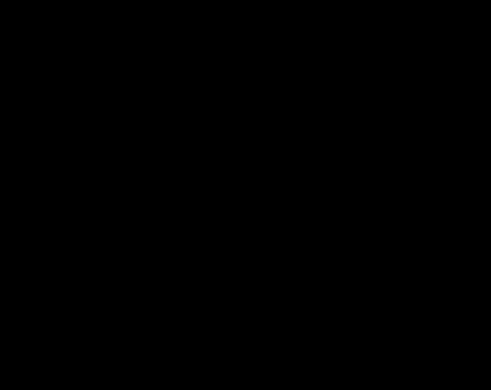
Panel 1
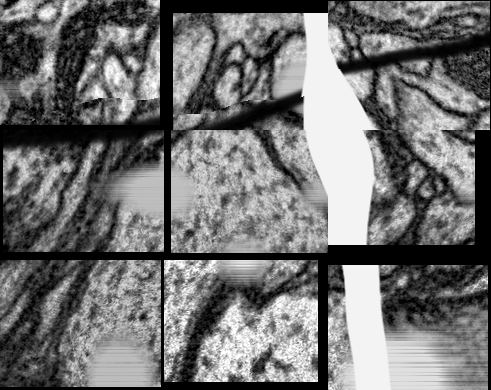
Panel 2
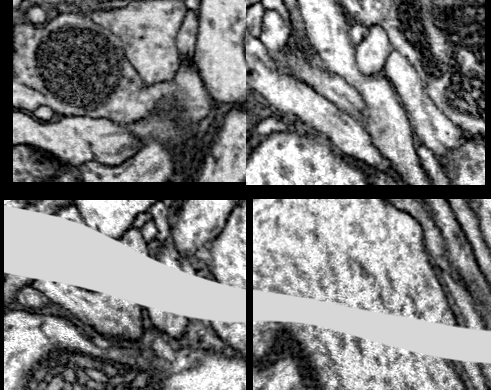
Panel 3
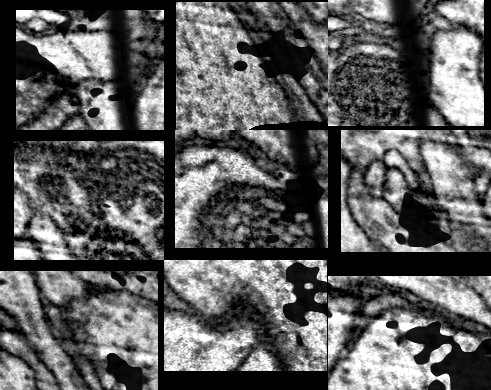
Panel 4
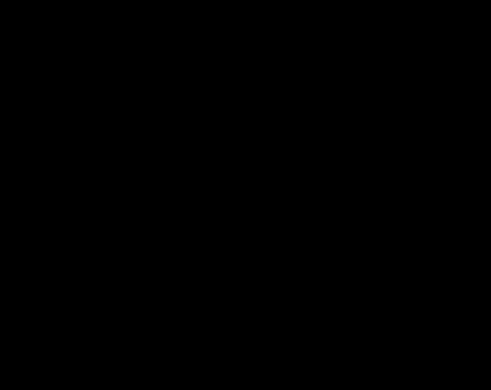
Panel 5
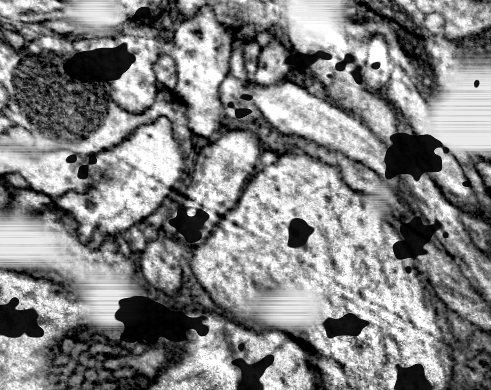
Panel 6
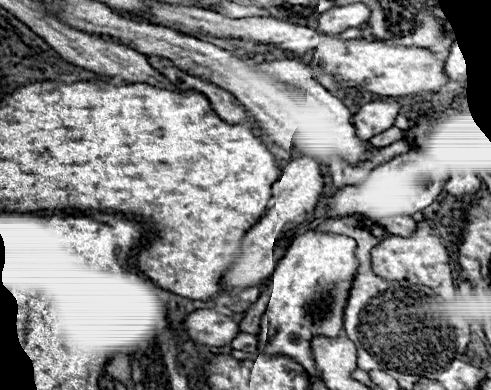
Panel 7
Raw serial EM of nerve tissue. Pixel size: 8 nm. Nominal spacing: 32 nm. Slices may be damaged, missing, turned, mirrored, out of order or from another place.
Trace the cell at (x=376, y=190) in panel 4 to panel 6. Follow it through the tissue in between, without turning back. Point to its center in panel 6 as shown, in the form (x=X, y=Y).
(x=251, y=49)

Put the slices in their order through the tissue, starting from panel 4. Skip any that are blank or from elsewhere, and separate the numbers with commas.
4, 3, 2, 6, 7

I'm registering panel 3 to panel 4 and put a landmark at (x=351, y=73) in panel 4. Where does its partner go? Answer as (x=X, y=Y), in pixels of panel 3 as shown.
(x=56, y=48)

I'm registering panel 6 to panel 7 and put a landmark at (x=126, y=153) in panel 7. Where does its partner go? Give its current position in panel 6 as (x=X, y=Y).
(x=350, y=289)

